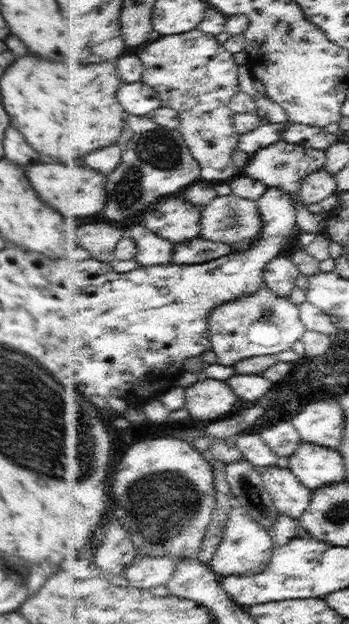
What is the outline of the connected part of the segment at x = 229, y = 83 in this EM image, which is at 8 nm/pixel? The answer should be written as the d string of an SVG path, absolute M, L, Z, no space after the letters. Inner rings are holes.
M197 28L183 35L161 35L157 40L151 41L146 44L141 50L140 56L145 63L146 72L144 76L144 82L152 85L153 88L156 88L161 95L161 98L164 100L164 106L174 108L181 115L182 120L182 132L185 135L186 140L189 143L189 146L192 148L192 153L197 157L197 160L200 161L202 166L202 181L215 181L215 182L228 182L233 178L236 178L241 174L241 169L236 165L236 150L240 148L240 138L241 135L237 132L237 126L235 126L235 110L232 109L231 104L232 100L236 98L239 89L239 64L235 60L235 53L231 52L226 44L223 44L219 37L213 36L204 30Z

